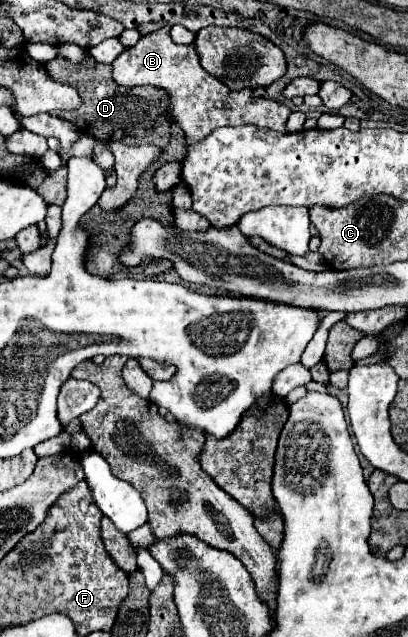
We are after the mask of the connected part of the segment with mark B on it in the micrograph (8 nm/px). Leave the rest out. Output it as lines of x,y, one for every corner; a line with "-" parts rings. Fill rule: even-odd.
169,25
145,35
137,45
125,49
113,63
113,81
117,85
153,85
169,95
169,117
183,129
187,145
193,145
207,137
217,127
225,125
255,125
273,131
285,131
291,111
265,97
257,97
253,91
231,91
225,83
209,75
199,65
195,45
177,45
169,37

